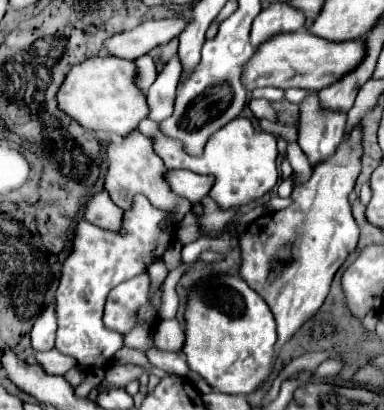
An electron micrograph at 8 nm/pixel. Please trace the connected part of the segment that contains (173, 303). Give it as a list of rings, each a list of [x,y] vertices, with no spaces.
[[[180,265],[180,267],[176,267],[174,271],[170,271],[166,279],[163,281],[161,305],[158,311],[158,316],[161,320],[165,320],[176,315],[179,305],[179,297],[176,293],[175,287],[176,283],[178,283],[178,279],[182,277],[182,273],[184,273],[184,271],[186,271],[186,267],[184,267],[184,265]]]

